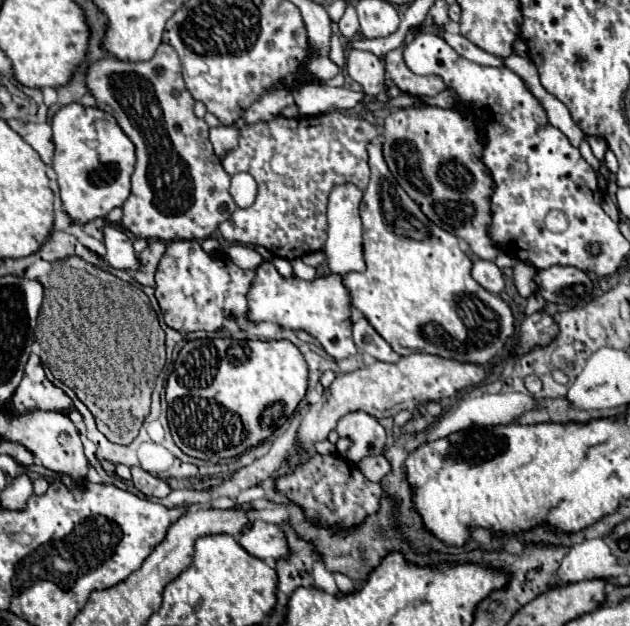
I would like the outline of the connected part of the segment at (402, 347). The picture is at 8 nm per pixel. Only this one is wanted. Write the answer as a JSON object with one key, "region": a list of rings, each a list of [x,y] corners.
{"region":[[[378,141],[368,143],[368,163],[372,175],[360,203],[366,271],[344,275],[344,285],[352,295],[352,305],[400,355],[426,351],[430,355],[454,359],[460,363],[488,365],[514,335],[512,309],[502,297],[486,291],[480,283],[472,279],[472,261],[458,247],[458,237],[434,225],[406,195],[396,177],[390,173],[382,157],[382,145]]]}

